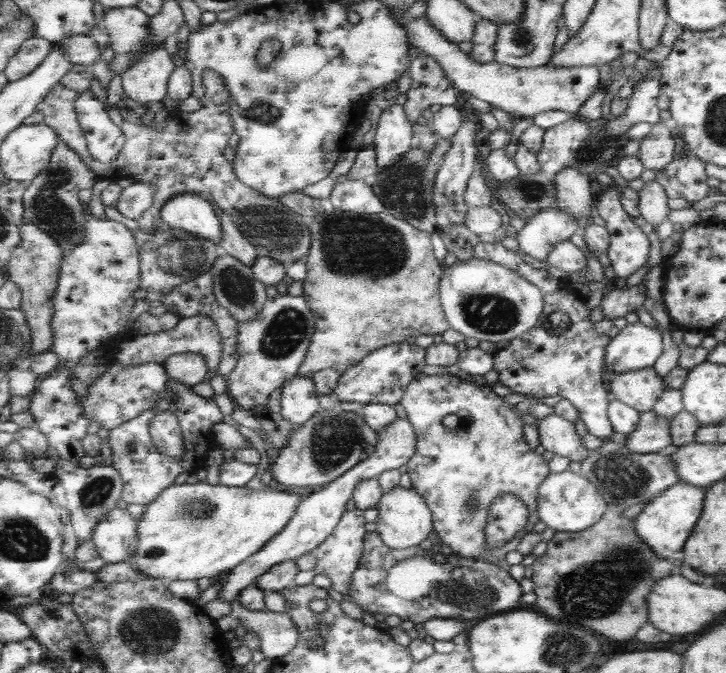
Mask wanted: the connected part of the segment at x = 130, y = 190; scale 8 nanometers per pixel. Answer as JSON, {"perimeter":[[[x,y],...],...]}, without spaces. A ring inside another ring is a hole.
{"perimeter":[[[134,182],[123,189],[116,208],[121,215],[137,222],[153,206],[155,193],[152,182]]]}

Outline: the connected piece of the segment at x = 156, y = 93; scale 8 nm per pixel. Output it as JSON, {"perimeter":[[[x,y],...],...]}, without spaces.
{"perimeter":[[[161,46],[122,74],[124,93],[145,108],[149,102],[164,102],[168,98],[168,80],[176,68],[171,54]]]}

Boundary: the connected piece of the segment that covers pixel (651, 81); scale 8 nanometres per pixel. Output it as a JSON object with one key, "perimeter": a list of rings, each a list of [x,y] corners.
{"perimeter":[[[658,64],[650,71],[647,71],[641,79],[641,82],[635,83],[629,98],[626,98],[627,104],[625,110],[608,120],[603,128],[608,140],[615,140],[628,128],[638,122],[647,122],[655,124],[661,122],[658,117],[659,109],[656,107],[656,100],[659,90],[659,69]]]}

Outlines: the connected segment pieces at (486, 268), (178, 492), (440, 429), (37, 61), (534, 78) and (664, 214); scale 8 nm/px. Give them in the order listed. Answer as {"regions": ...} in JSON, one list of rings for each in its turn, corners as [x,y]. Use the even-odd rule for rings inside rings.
{"regions":[[[[477,258],[445,267],[441,278],[441,303],[449,324],[461,331],[469,338],[478,341],[489,341],[493,344],[506,345],[518,336],[529,332],[537,323],[541,322],[544,311],[544,296],[541,290],[512,268]]],[[[189,480],[182,484],[172,484],[169,488],[166,488],[151,505],[147,505],[141,519],[138,522],[138,539],[139,546],[137,552],[134,554],[133,561],[135,561],[136,568],[138,568],[144,574],[148,574],[153,579],[162,579],[166,581],[173,580],[197,580],[198,578],[205,578],[205,576],[211,580],[217,579],[217,574],[224,572],[227,574],[227,570],[233,570],[238,567],[239,564],[245,559],[249,559],[255,553],[258,553],[274,536],[277,536],[279,532],[286,527],[286,524],[290,522],[293,515],[298,511],[299,506],[303,502],[303,498],[299,494],[290,494],[286,491],[277,491],[276,489],[270,489],[265,487],[261,490],[251,490],[247,487],[231,487],[223,485],[221,483],[217,485],[209,484],[206,481],[194,482]]],[[[437,371],[435,375],[418,374],[405,389],[400,405],[406,411],[407,418],[418,434],[416,453],[406,464],[411,478],[411,488],[415,489],[426,500],[434,516],[434,532],[438,538],[449,546],[455,555],[467,558],[478,558],[484,561],[505,566],[505,556],[511,550],[517,550],[521,538],[527,532],[535,530],[539,522],[539,487],[551,474],[548,461],[533,448],[529,448],[523,432],[523,418],[514,410],[515,405],[507,404],[504,397],[497,396],[491,389],[491,384],[475,384],[473,381],[461,379],[445,371]],[[501,494],[513,494],[529,507],[530,517],[527,528],[508,542],[497,548],[486,544],[486,526],[491,504]]],[[[35,36],[23,43],[19,52],[10,58],[4,73],[10,82],[21,80],[30,75],[50,55],[54,43],[46,38]]],[[[424,15],[411,19],[405,29],[407,29],[410,44],[417,48],[419,54],[425,53],[436,58],[457,90],[521,117],[534,117],[548,110],[576,113],[599,86],[596,66],[567,68],[549,63],[535,68],[515,68],[496,60],[477,62],[470,53],[461,52],[457,44],[449,42],[446,36],[437,27],[433,27],[431,21]]],[[[655,180],[644,183],[638,190],[637,210],[645,223],[659,225],[668,220],[667,197],[663,187]]]]}

